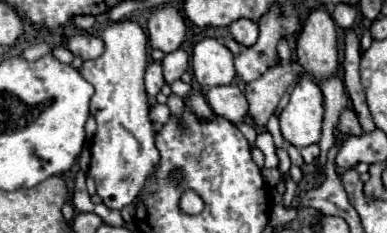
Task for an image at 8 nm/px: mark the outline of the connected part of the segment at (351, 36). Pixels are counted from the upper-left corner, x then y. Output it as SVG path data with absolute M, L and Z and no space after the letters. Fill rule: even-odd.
M346 32L346 62L360 62L360 42L354 32Z

